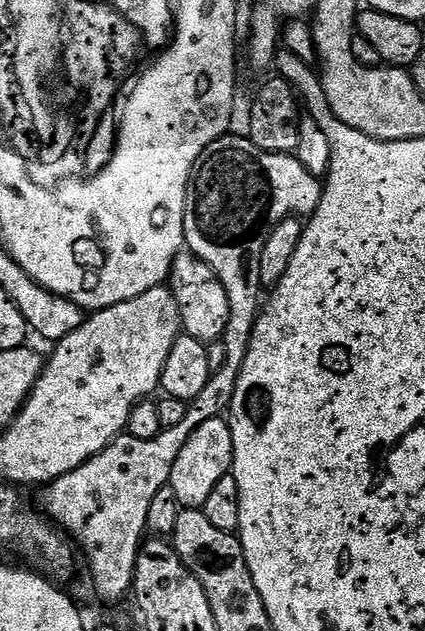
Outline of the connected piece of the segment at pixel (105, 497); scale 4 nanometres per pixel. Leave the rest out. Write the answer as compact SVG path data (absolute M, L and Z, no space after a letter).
M228 134L214 140L202 154L191 172L191 183L187 186L187 209L185 210L185 226L183 239L186 247L198 260L203 260L217 274L221 286L225 286L225 294L229 298L229 326L225 326L223 341L225 342L225 362L219 372L212 372L209 382L205 382L205 390L197 394L197 398L189 401L185 410L185 418L172 428L162 429L148 440L133 438L130 434L118 436L101 454L89 458L77 470L51 481L47 492L48 517L83 552L87 555L87 564L91 567L91 584L99 596L107 600L119 600L132 591L135 582L135 565L141 553L141 545L147 532L149 506L157 490L168 487L173 470L173 462L177 462L177 454L181 454L185 442L193 435L197 426L210 420L218 420L230 409L233 394L237 390L237 378L241 374L241 366L245 366L245 354L249 350L249 342L253 334L255 320L261 311L261 296L264 291L261 282L261 250L265 250L265 242L271 231L278 224L291 218L310 218L314 216L317 206L323 197L324 181L314 176L301 164L295 154L273 154L269 150L261 150L246 135Z

